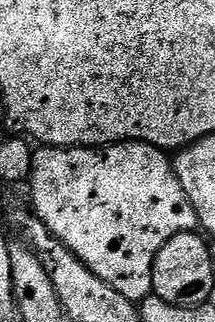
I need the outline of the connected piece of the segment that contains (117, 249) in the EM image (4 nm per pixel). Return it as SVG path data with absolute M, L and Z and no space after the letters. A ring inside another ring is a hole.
M115 142L112 146L41 146L34 149L33 152L33 163L27 179L28 186L29 194L33 197L31 209L37 218L43 220L46 228L68 250L75 252L75 256L79 256L81 263L92 274L99 276L99 280L111 284L111 288L115 288L115 292L127 296L127 300L131 300L134 304L139 304L144 298L153 294L153 265L159 248L163 248L163 244L167 244L167 240L171 240L171 236L188 234L196 231L199 226L195 208L191 204L187 192L183 192L183 184L179 184L177 173L173 171L170 155L166 151L160 150L158 146L148 146L146 142Z

